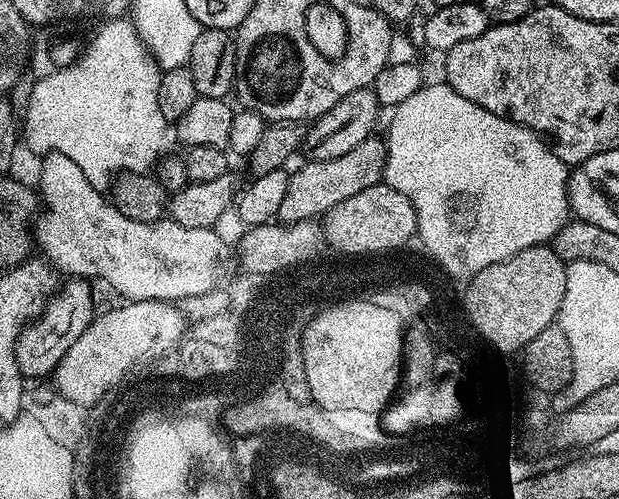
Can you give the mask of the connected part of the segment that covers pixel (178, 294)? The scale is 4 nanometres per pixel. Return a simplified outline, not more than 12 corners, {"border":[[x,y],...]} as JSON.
{"border":[[45,153],[41,255],[126,302],[217,289],[214,228],[128,218]]}

